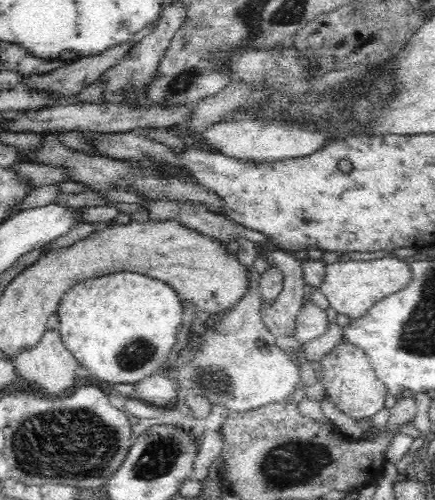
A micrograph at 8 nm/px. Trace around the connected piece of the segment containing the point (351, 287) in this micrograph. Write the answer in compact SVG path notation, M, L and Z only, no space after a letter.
M389 255L372 260L325 263L325 275L317 288L327 297L330 307L338 314L356 320L363 317L377 301L407 286L411 277L409 260Z

